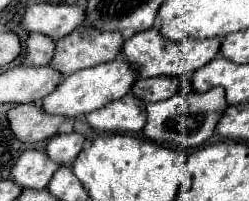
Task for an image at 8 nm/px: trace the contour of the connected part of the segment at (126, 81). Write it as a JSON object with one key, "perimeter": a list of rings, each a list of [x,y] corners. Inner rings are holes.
{"perimeter":[[[115,59],[109,63],[101,63],[97,67],[87,67],[81,71],[75,71],[73,75],[65,77],[63,83],[43,99],[43,109],[51,115],[63,115],[63,117],[77,117],[83,113],[91,113],[95,109],[101,109],[103,105],[121,99],[123,95],[129,93],[129,87],[139,79],[137,69],[125,61],[125,59]]]}

